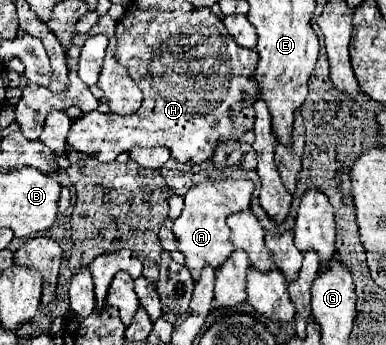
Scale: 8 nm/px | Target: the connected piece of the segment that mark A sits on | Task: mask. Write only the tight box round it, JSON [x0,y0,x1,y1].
[173,178,253,280]

